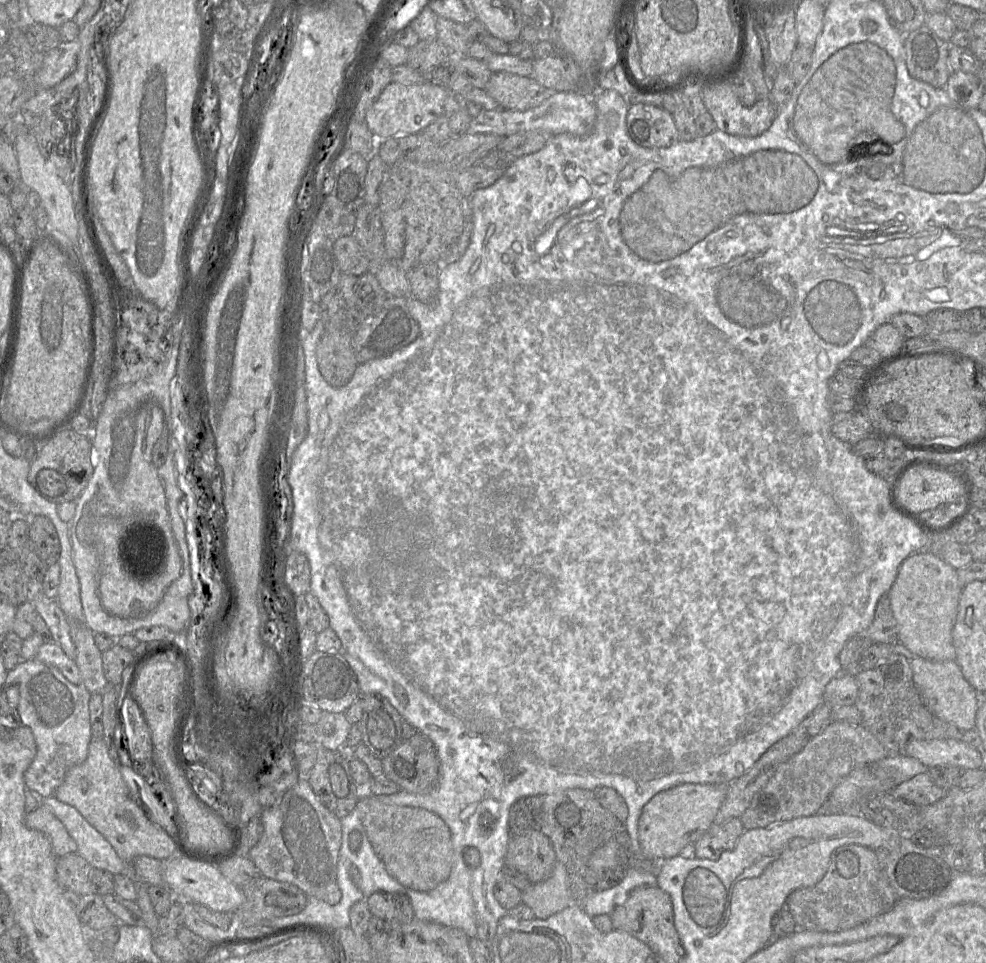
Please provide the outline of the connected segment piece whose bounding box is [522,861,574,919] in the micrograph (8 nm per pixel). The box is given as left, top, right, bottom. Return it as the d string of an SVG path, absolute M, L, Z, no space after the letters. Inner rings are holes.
M556 861L553 871L547 879L522 891L522 902L528 905L533 910L535 917L539 919L546 919L571 905L574 901L568 889L568 872L565 866Z

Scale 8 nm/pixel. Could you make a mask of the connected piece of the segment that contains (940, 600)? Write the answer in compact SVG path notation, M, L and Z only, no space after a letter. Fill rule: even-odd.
M930 551L910 555L900 566L888 592L898 626L898 641L918 657L931 661L956 661L952 630L958 613L962 586L957 569Z

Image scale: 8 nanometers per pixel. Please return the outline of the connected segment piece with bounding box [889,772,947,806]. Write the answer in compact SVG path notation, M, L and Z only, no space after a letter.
M928 772L918 774L895 787L889 793L896 798L911 802L917 806L925 806L939 801L947 790L937 786Z

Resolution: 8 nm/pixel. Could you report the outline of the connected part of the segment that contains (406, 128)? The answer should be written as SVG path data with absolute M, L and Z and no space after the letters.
M391 82L367 110L365 122L379 141L402 134L420 133L444 114L446 97L447 88L430 82L420 84Z

